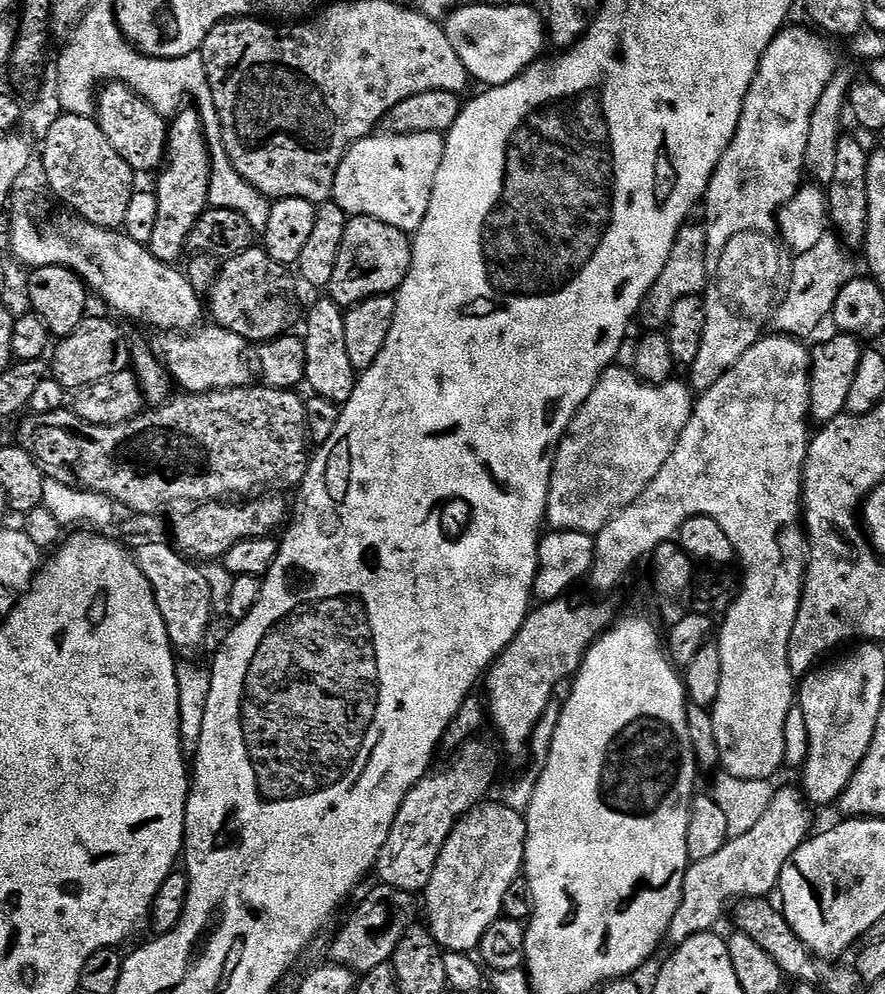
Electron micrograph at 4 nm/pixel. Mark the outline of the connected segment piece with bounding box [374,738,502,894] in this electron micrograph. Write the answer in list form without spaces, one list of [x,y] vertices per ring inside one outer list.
[[[480,739],[469,740],[445,768],[437,767],[429,771],[410,790],[410,794],[406,794],[394,818],[394,826],[390,826],[386,846],[382,846],[380,857],[376,859],[374,872],[380,875],[379,883],[413,894],[423,893],[427,889],[438,854],[442,854],[442,846],[446,846],[446,838],[450,838],[460,817],[489,799],[488,791],[496,784],[501,749],[497,745],[496,749],[488,740]]]

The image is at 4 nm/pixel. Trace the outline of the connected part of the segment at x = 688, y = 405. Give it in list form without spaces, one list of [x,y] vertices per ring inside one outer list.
[[[613,366],[605,370],[598,382],[598,386],[594,386],[594,390],[590,390],[590,398],[586,398],[586,402],[582,402],[578,414],[570,422],[566,434],[561,438],[560,445],[556,448],[556,456],[552,460],[550,490],[548,491],[546,524],[549,529],[551,527],[557,528],[560,532],[572,532],[571,534],[595,534],[603,530],[612,521],[615,513],[626,510],[626,506],[633,504],[642,494],[642,490],[646,490],[646,486],[650,486],[650,482],[654,482],[654,474],[658,474],[658,470],[662,470],[666,458],[670,458],[670,454],[682,434],[682,430],[686,430],[686,422],[690,422],[694,407],[694,392],[687,383],[684,383],[685,385],[679,384],[679,379],[673,378],[667,380],[664,384],[646,384],[631,367],[620,367]]]

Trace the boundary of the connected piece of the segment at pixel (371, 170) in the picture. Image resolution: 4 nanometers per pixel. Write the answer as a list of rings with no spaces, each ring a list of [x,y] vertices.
[[[438,132],[365,136],[353,144],[352,149],[342,158],[334,178],[332,200],[342,206],[349,217],[369,216],[378,222],[386,222],[386,226],[394,226],[409,234],[416,233],[430,206],[434,178],[438,178],[438,166],[442,166],[444,157],[444,141],[445,137]]]

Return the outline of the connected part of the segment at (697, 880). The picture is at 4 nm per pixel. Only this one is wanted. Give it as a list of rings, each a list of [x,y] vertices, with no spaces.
[[[777,787],[774,798],[763,805],[761,812],[764,813],[753,819],[746,834],[729,839],[728,844],[711,858],[691,861],[684,872],[682,902],[678,906],[678,914],[674,914],[670,922],[667,939],[678,945],[699,932],[711,932],[733,902],[771,897],[777,891],[782,866],[786,866],[794,850],[809,839],[808,827],[812,824],[812,816],[808,811],[810,805],[799,787]]]

